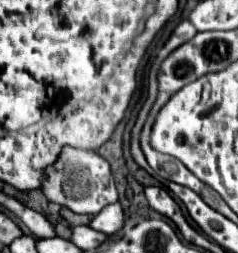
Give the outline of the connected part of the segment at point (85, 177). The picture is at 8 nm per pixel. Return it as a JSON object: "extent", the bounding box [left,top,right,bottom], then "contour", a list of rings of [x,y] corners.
{"extent":[42,147,118,215],"contour":[[[64,147],[56,165],[48,167],[48,179],[44,181],[42,191],[50,201],[68,207],[74,213],[86,213],[86,215],[96,215],[108,203],[118,201],[118,191],[108,161],[102,159],[98,153],[74,147]]]}

